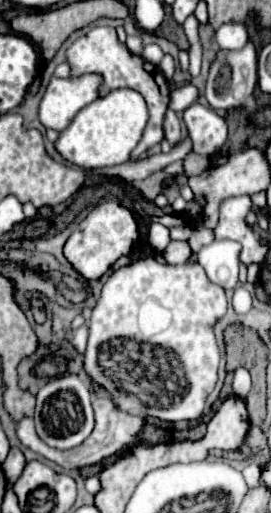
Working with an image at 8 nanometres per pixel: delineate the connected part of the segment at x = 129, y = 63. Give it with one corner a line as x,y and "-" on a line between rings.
92,27
88,33
80,35
66,51
66,63
70,65
70,77
82,77
86,73
96,73
102,77
102,87
98,89
98,97
108,95
114,89
134,89
138,91
148,105
148,123
144,129
144,135
140,139
140,143
136,145
136,149
130,153
130,159
138,159
142,153
146,153
148,149
152,149
156,143
160,143
164,139
164,131
162,131
162,121
164,121
164,113
168,109
168,101
170,101
170,87
168,81
164,79
162,71
144,61
142,57
130,53
126,49
124,43
120,43
116,29
114,27

